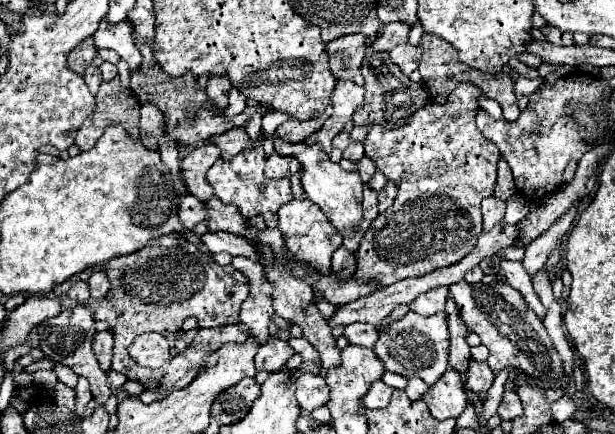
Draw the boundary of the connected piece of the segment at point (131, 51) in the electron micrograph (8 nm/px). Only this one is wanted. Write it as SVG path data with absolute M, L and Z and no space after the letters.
M101 19L101 27L93 35L97 47L113 49L119 53L121 59L125 59L135 71L141 63L141 53L133 43L133 27L129 21L119 21L119 23L109 23L107 19Z

